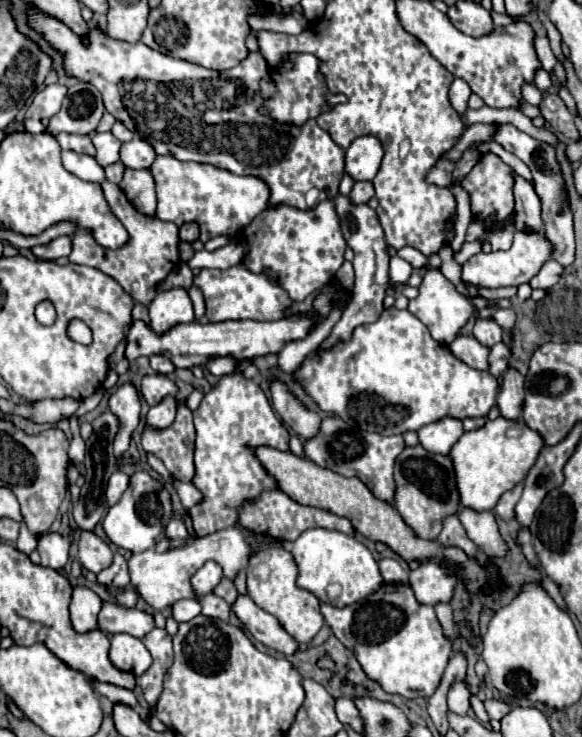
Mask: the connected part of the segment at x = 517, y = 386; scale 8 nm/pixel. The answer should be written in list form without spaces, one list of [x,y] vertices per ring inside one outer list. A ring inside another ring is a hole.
[[[512,366],[506,368],[496,402],[498,402],[500,414],[504,418],[520,420],[522,402],[524,402],[524,376],[516,368],[512,368]]]

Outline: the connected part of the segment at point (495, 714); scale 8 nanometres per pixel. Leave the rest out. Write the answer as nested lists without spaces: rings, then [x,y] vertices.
[[[486,700],[484,706],[486,706],[486,712],[490,714],[492,720],[502,720],[512,710],[512,706],[506,704],[504,700]]]

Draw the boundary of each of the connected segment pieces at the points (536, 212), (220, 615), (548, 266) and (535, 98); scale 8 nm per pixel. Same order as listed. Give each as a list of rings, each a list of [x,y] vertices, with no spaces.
[[[514,172],[514,196],[516,196],[516,230],[540,230],[540,198],[536,196],[532,184]]]
[[[216,594],[202,596],[200,604],[202,604],[202,614],[208,616],[208,618],[218,618],[218,620],[226,622],[228,616],[230,616],[230,604],[226,600],[218,598]]]
[[[548,260],[544,266],[542,266],[542,270],[528,282],[532,288],[544,288],[544,290],[548,290],[548,288],[552,288],[558,280],[560,280],[560,276],[564,274],[564,266],[562,264],[558,264],[556,260]]]
[[[526,84],[526,86],[522,88],[522,94],[524,94],[524,100],[526,100],[528,104],[540,106],[540,102],[542,102],[542,92],[540,92],[534,84]]]

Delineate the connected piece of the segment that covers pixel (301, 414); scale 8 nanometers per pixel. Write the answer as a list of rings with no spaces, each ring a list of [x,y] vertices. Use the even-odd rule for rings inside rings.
[[[270,378],[270,394],[272,394],[272,406],[282,418],[282,422],[300,438],[312,438],[318,432],[320,426],[320,414],[306,408],[288,388],[286,382],[278,378]]]

